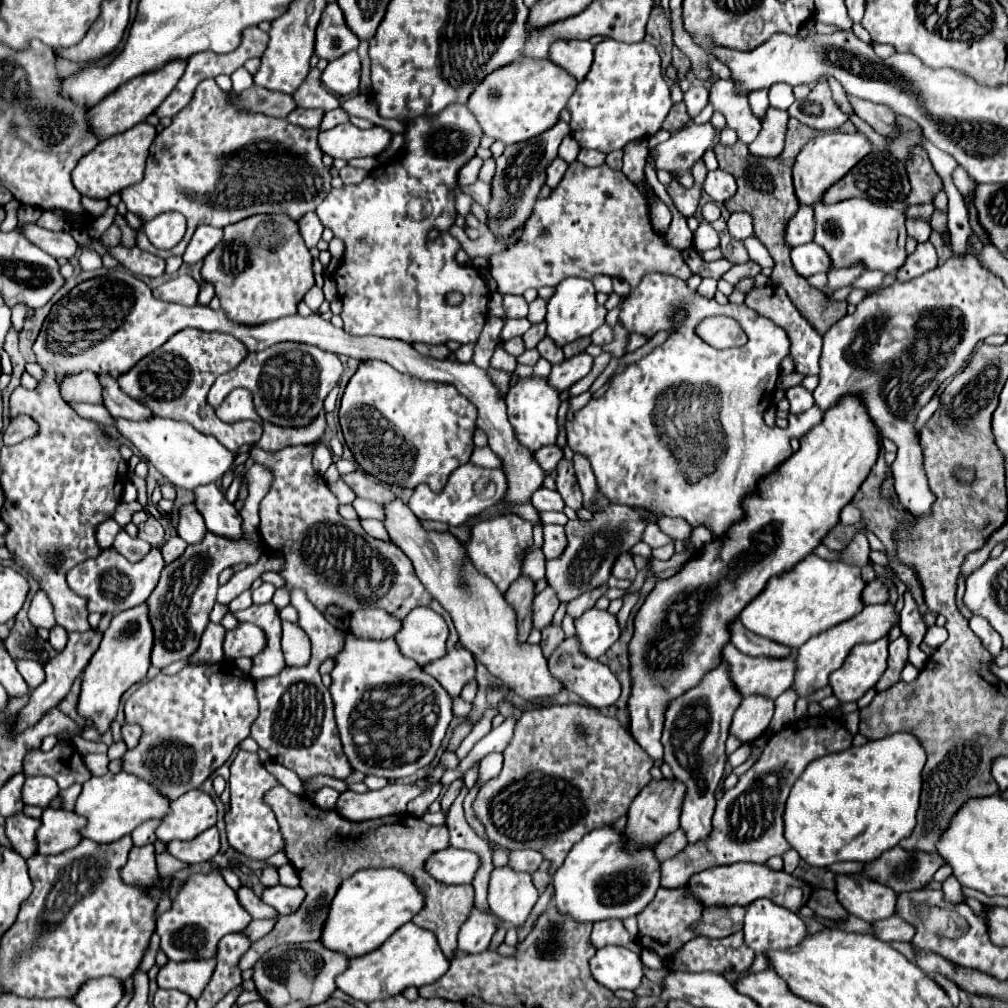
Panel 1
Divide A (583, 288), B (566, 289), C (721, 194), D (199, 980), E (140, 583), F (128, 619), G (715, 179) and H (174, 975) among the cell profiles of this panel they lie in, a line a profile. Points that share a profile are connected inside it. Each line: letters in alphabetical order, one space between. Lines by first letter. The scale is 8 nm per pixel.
A B
C G
D H
E
F

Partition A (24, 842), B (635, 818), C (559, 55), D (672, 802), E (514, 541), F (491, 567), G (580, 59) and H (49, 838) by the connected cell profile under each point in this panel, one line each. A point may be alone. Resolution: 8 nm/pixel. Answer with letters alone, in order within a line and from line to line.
A
B D
C G
E F
H

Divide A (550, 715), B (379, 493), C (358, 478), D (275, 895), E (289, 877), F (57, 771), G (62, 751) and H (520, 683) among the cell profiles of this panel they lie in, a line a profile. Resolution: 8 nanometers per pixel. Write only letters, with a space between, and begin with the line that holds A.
A
B C
D
E
F G
H

